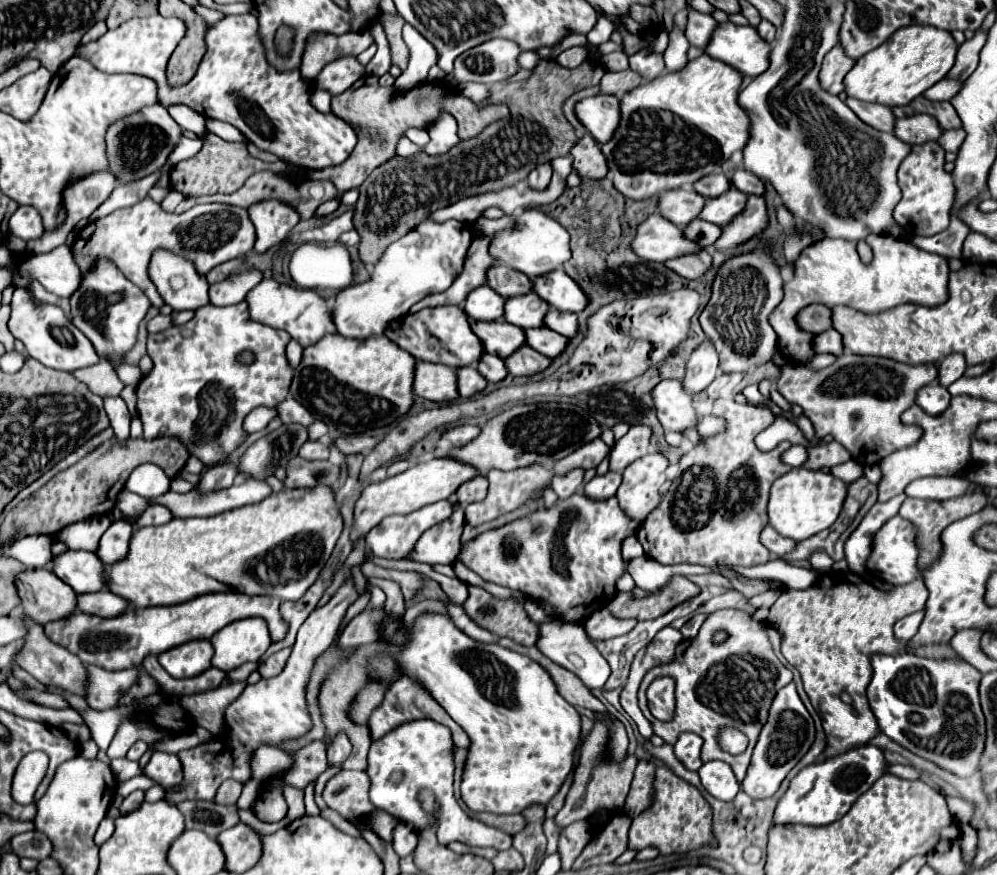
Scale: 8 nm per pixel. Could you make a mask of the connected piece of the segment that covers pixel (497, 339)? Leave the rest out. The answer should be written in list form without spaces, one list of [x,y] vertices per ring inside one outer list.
[[[506,320],[498,322],[472,322],[472,330],[480,338],[484,350],[488,354],[500,356],[502,360],[516,352],[516,348],[524,346],[524,330],[508,324]]]

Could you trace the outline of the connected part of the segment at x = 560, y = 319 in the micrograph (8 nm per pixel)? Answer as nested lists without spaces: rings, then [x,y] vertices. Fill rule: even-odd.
[[[550,308],[544,324],[546,324],[546,328],[550,328],[566,338],[574,338],[578,332],[578,316],[570,314],[570,312],[560,312],[556,308]]]

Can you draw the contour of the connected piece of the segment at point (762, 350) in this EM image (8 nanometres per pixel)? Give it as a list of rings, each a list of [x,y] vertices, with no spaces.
[[[764,252],[738,256],[722,264],[712,284],[712,298],[700,314],[700,324],[718,352],[724,374],[748,374],[752,368],[772,362],[778,344],[768,316],[780,302],[782,278],[778,266]]]

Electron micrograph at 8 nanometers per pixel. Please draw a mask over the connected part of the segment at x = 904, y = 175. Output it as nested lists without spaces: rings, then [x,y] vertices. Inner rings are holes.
[[[926,142],[912,146],[912,152],[900,164],[898,184],[902,188],[902,200],[898,202],[894,216],[908,234],[932,236],[944,232],[950,224],[950,208],[956,200],[956,186],[952,176],[944,170],[944,154],[946,152],[938,142]]]

